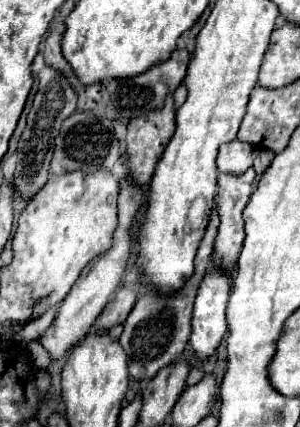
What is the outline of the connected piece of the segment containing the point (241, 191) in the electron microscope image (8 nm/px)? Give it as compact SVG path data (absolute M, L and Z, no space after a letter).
M248 169L242 177L226 177L224 173L218 175L218 217L220 217L220 227L218 235L214 241L214 265L218 269L224 269L224 273L232 273L236 269L242 245L244 245L244 221L242 221L242 211L254 193L254 179L256 173L254 169Z

